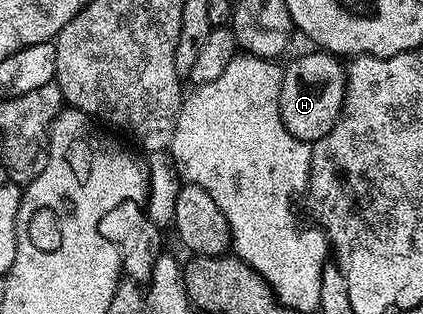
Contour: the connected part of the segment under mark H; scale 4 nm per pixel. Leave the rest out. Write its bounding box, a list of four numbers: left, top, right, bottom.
[279,50,347,142]

